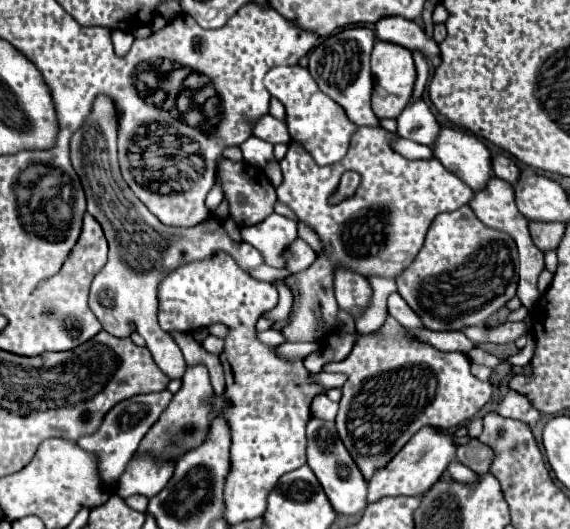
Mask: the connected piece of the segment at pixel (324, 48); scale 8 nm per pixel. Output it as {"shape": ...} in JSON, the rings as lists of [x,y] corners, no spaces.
{"shape":[[[349,27],[327,37],[319,43],[309,55],[309,73],[317,81],[319,89],[337,101],[349,115],[349,119],[357,125],[379,125],[373,109],[371,109],[371,93],[373,93],[373,75],[371,75],[371,49],[375,43],[375,33],[369,27]]]}

